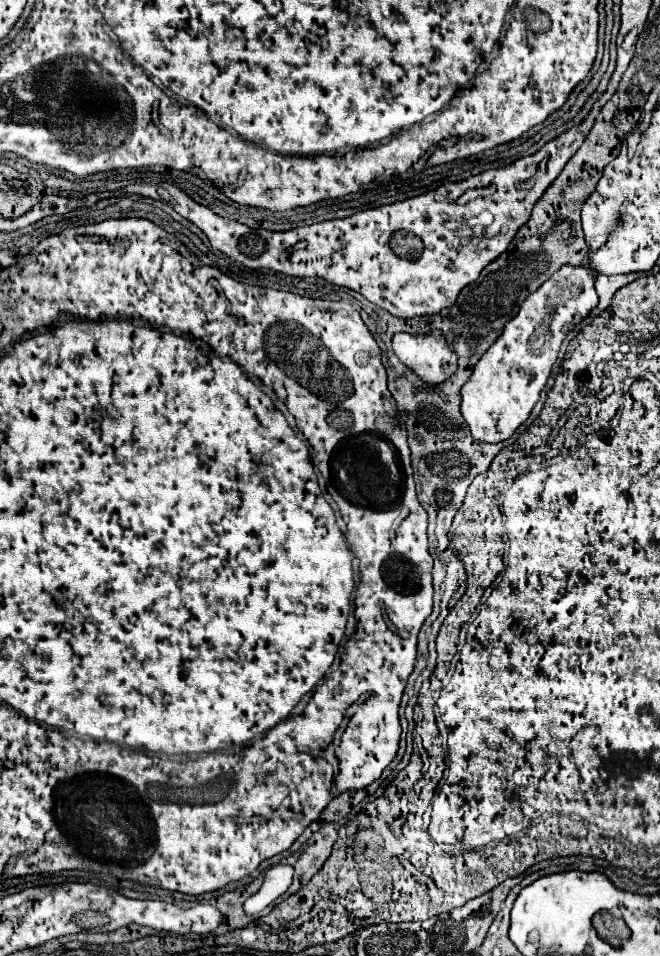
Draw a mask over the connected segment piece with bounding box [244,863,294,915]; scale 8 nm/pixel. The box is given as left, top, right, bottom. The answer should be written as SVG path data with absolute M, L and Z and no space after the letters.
M282 863L274 865L272 869L268 869L266 875L264 875L264 883L262 883L260 891L256 895L252 895L244 903L244 911L250 913L250 915L254 915L254 913L260 913L270 903L274 903L290 887L292 873L294 873L292 867L290 865L282 865Z

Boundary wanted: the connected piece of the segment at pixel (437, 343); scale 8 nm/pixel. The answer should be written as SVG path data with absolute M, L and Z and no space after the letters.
M436 329L424 335L396 333L392 347L398 359L426 385L440 385L458 371L456 351Z

